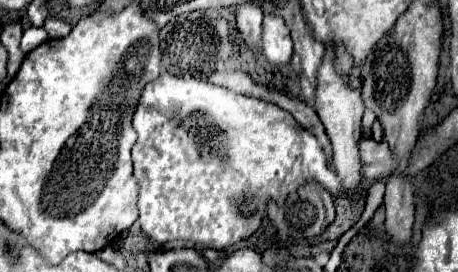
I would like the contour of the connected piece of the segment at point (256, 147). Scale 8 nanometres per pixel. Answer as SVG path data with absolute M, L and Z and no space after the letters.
M163 74L153 84L145 86L133 116L133 128L137 132L133 160L139 184L139 224L141 230L159 244L185 240L223 250L259 230L271 200L283 206L289 192L297 192L297 188L307 182L319 182L333 196L343 196L345 192L319 140L287 110L273 102L245 96L207 80L197 80L189 74Z

